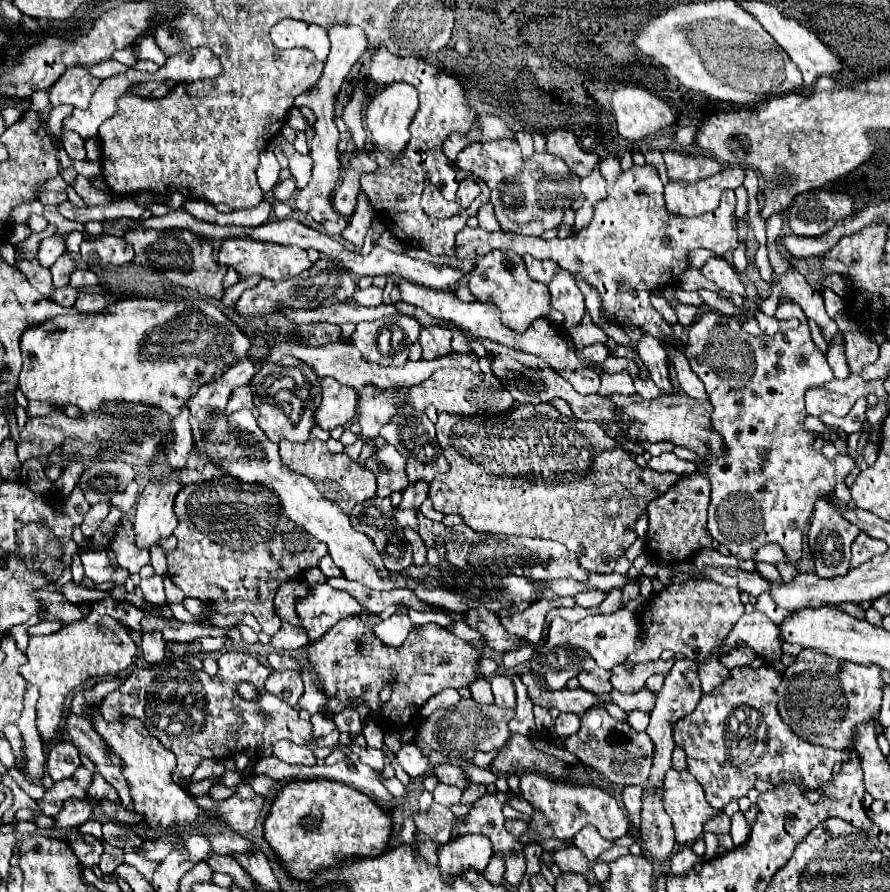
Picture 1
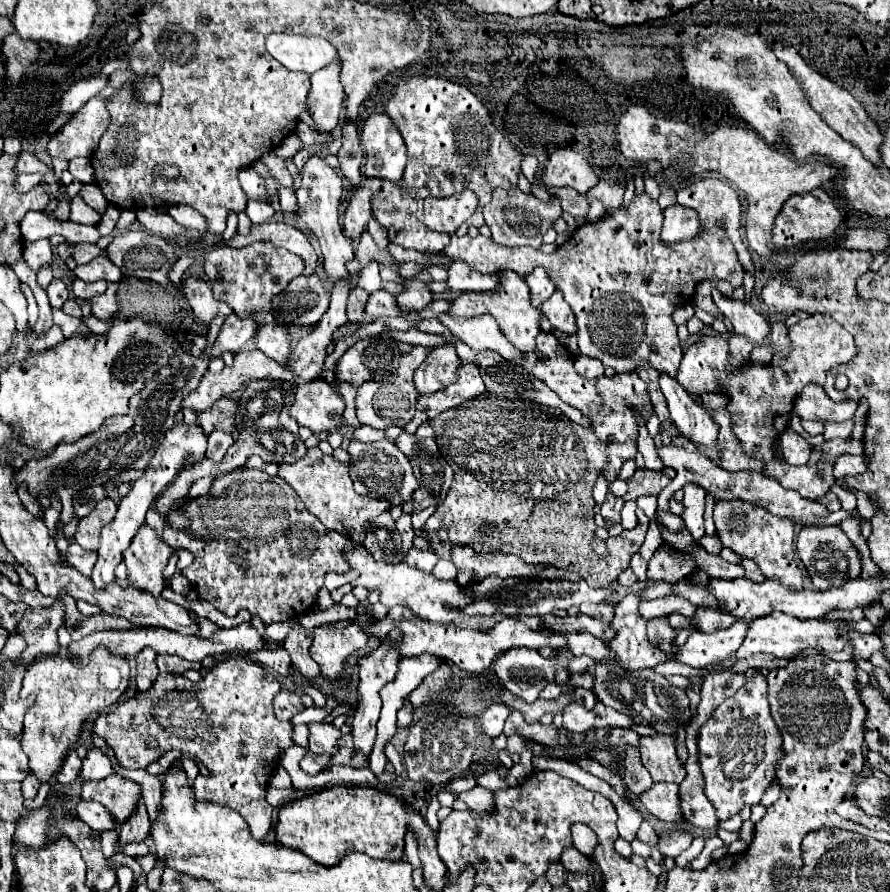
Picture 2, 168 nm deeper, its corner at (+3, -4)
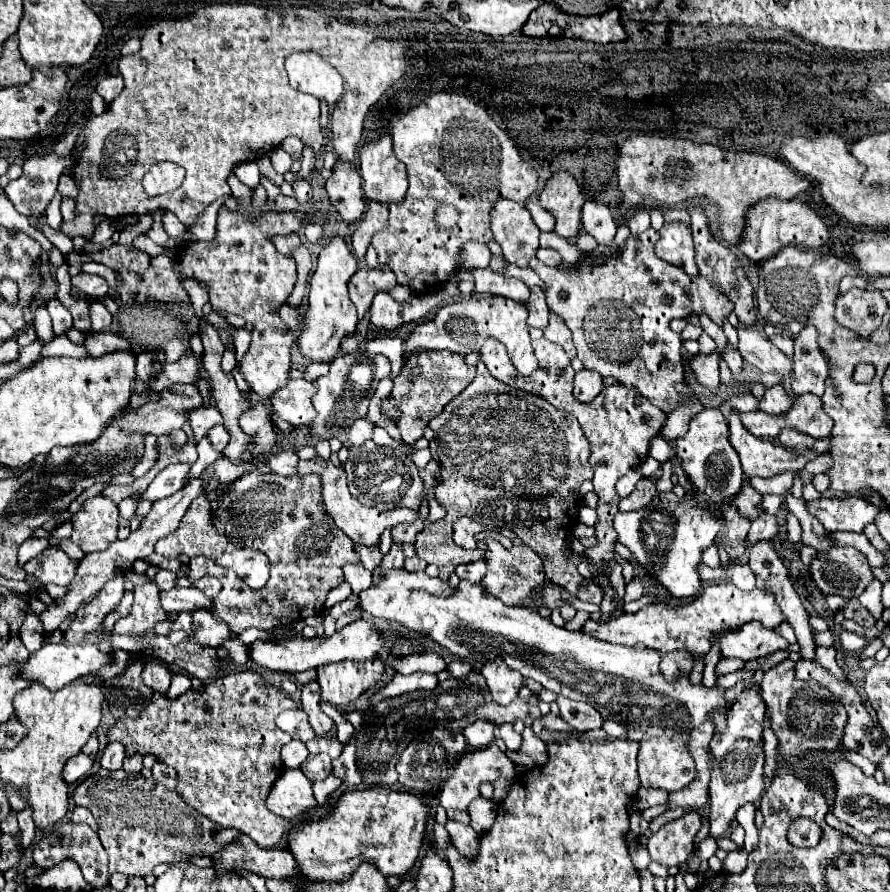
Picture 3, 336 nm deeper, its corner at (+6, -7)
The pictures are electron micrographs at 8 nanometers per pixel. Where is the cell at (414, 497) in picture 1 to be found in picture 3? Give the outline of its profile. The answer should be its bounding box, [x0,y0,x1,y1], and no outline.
[378,543,404,571]

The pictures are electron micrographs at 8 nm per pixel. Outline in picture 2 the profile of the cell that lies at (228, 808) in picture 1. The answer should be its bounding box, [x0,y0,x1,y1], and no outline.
[93,658,293,840]

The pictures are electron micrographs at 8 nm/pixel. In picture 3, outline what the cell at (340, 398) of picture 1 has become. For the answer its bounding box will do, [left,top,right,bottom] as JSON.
[272,379,318,427]

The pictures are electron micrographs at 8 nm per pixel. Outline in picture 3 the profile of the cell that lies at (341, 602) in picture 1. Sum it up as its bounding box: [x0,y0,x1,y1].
[316,659,384,707]

